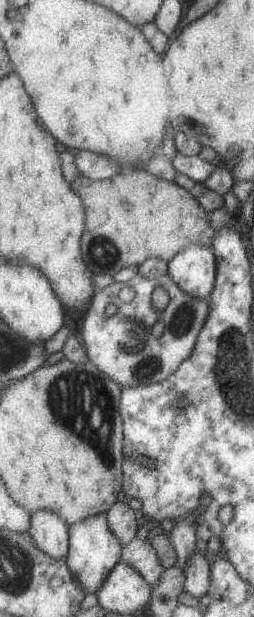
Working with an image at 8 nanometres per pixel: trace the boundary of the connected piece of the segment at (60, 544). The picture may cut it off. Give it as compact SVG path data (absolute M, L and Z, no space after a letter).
M41 509L31 514L29 534L42 553L52 558L69 554L69 526L58 514Z

